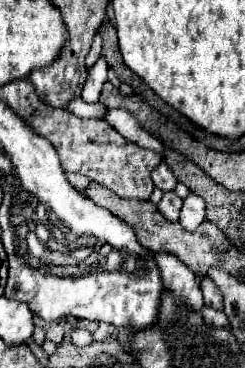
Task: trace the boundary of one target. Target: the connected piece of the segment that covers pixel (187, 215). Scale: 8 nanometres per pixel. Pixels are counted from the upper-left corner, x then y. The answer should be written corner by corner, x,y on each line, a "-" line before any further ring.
188,193
188,197
184,197
182,209
180,209
180,223
182,223
182,227
186,227
188,231
194,231
204,219
206,219
204,199
198,197
196,193

